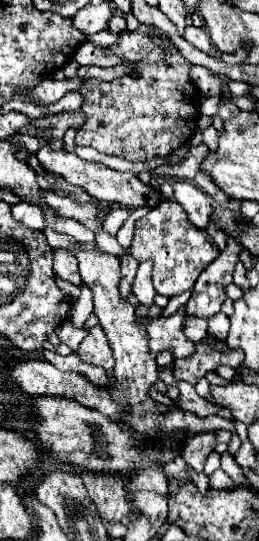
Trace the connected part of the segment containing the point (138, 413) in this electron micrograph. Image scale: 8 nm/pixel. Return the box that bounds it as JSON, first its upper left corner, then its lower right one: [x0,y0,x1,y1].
[69,241,240,455]

